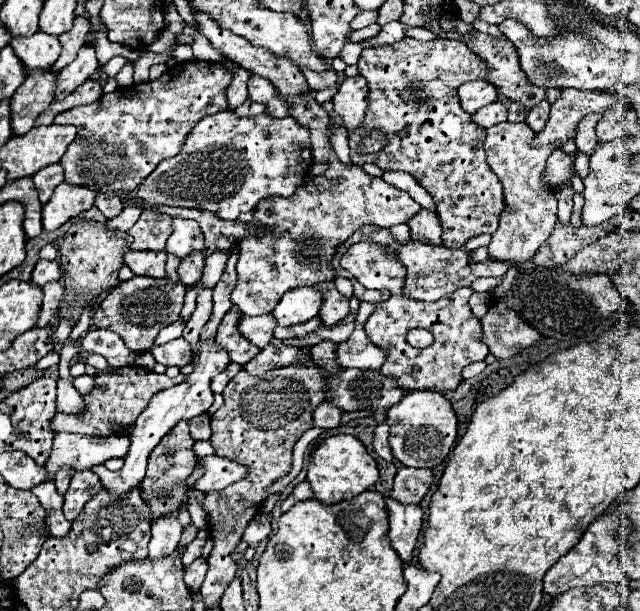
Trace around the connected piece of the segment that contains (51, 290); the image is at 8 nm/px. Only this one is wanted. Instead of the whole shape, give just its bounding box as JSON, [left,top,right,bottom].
[35,282,63,328]

